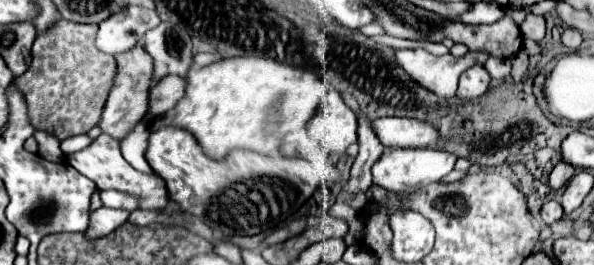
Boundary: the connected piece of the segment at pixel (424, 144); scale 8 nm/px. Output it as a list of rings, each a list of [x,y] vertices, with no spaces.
[[[386,116],[374,120],[372,126],[386,148],[428,148],[438,140],[438,132],[432,126],[412,118]]]

